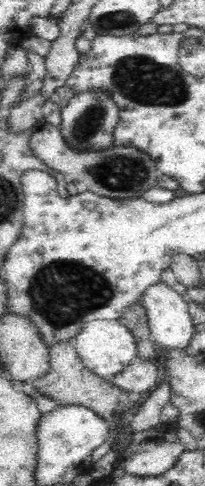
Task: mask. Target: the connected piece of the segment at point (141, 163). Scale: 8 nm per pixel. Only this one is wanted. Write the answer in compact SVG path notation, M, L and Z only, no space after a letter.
M49 122L31 135L31 148L52 170L62 173L66 181L79 181L89 191L111 199L137 199L151 189L161 176L151 154L127 144L111 144L106 148L75 148L65 140L58 126Z

